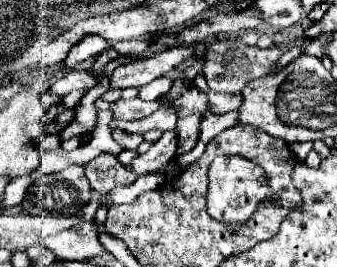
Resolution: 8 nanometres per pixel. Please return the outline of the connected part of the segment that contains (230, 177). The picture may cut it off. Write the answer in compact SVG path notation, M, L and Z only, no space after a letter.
M215 157L209 165L209 193L207 193L207 213L217 221L244 222L249 219L259 203L275 199L267 185L263 167L251 163L243 157Z

